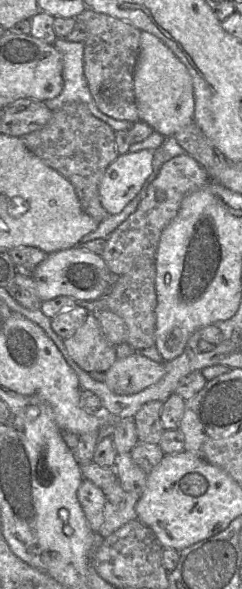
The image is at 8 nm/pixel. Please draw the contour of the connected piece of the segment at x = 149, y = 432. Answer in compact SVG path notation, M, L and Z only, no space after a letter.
M150 401L136 413L134 422L138 441L159 445L165 431L161 422L163 404L161 401Z

